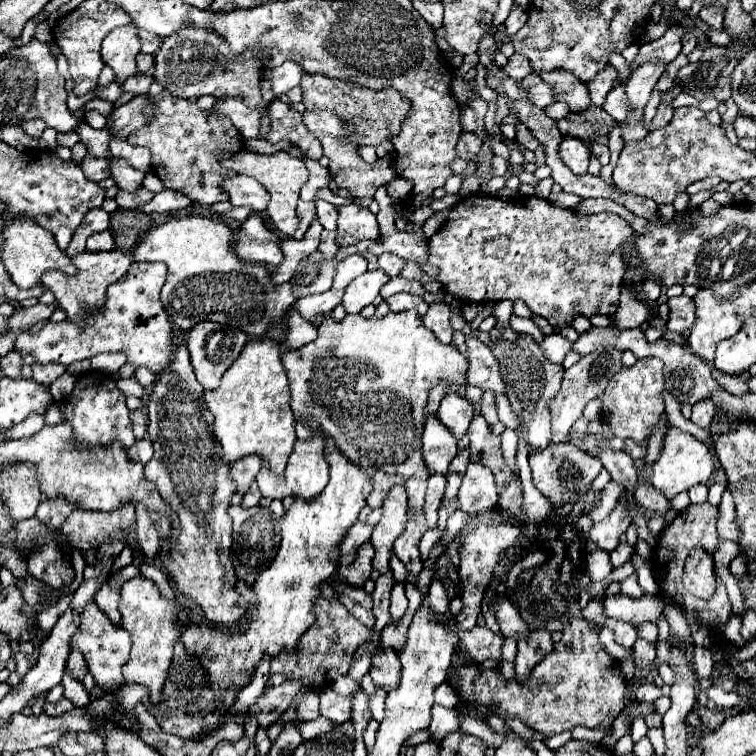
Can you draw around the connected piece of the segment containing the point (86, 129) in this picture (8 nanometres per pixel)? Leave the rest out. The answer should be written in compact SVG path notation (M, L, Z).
M83 123L79 125L77 133L81 135L81 141L85 143L87 151L95 157L103 157L103 159L111 159L111 149L109 149L109 129L93 129L91 125Z

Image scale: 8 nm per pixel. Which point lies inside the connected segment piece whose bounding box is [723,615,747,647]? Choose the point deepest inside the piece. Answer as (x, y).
(733, 632)

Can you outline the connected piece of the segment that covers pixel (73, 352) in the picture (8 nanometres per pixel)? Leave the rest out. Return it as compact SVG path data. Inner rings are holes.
M133 263L129 273L113 283L107 289L107 303L101 313L97 313L95 321L87 329L79 329L69 325L69 321L59 321L65 325L45 325L39 333L31 335L29 331L21 331L15 341L15 349L27 355L33 353L37 363L61 363L71 365L75 361L89 359L103 351L123 351L127 361L141 367L149 367L153 373L161 373L173 359L175 349L175 333L171 329L171 321L163 303L159 299L159 291L165 283L167 267L163 263Z

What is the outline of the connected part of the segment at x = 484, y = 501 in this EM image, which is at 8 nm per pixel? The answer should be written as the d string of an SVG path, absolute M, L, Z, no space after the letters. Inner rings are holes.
M471 463L457 493L457 507L465 513L491 511L497 503L497 485L491 469L481 463Z

